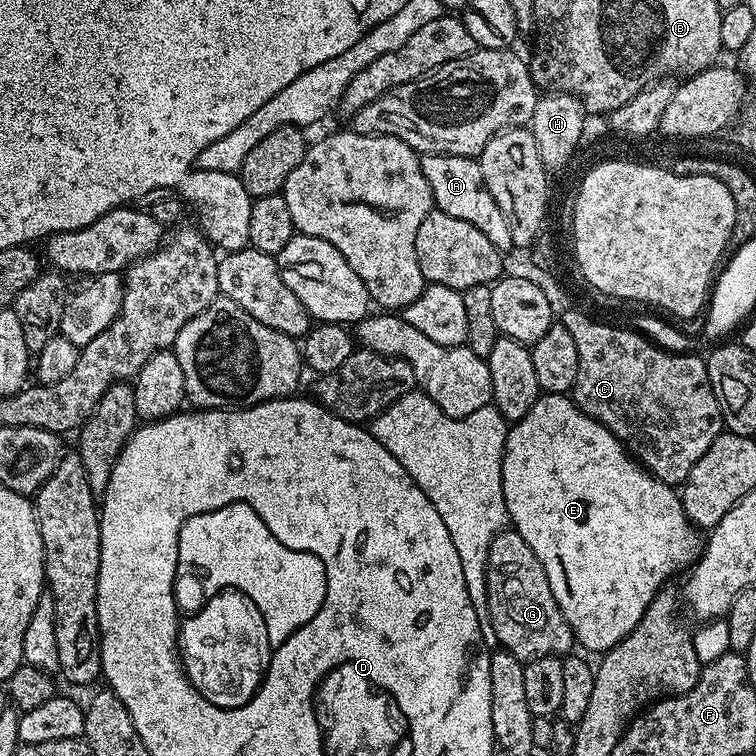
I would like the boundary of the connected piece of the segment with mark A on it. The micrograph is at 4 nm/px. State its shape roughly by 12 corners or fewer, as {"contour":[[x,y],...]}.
{"contour":[[420,156],[433,205],[501,250],[510,226],[471,156]]}

